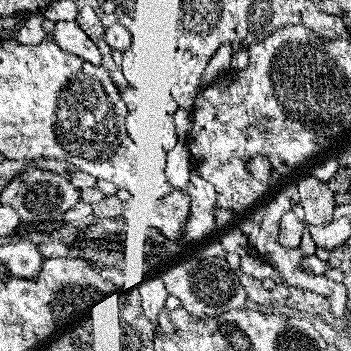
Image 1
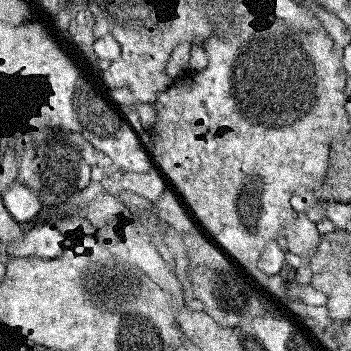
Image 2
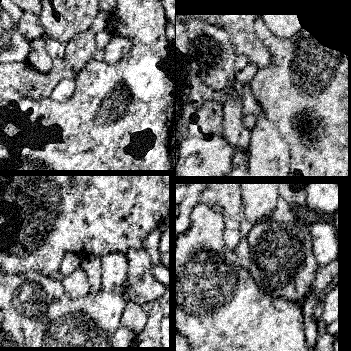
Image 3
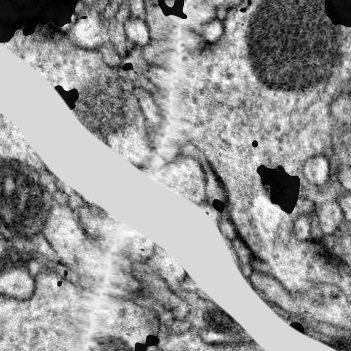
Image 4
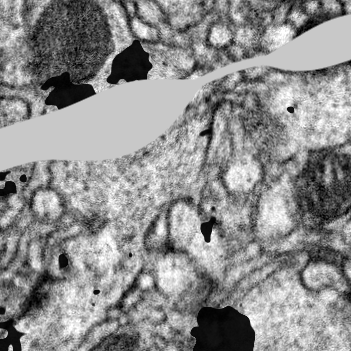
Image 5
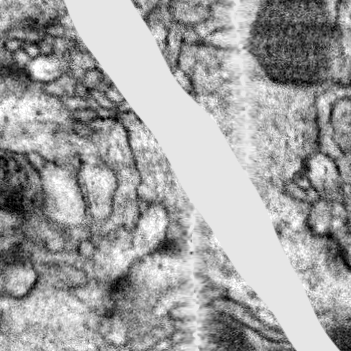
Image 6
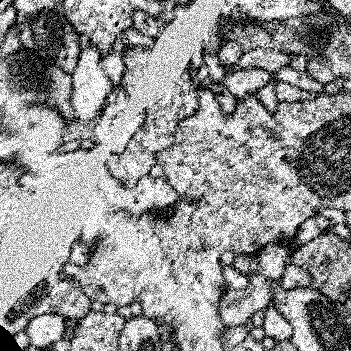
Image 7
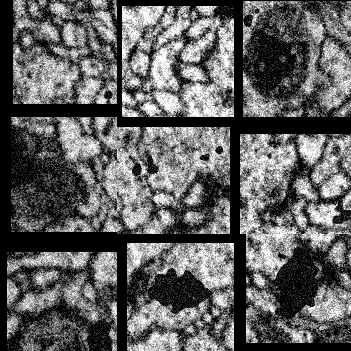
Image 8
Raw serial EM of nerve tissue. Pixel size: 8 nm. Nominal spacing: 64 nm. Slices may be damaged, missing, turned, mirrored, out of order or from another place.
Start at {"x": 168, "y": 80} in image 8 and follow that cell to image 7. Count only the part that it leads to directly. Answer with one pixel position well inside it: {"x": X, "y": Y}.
{"x": 239, "y": 83}

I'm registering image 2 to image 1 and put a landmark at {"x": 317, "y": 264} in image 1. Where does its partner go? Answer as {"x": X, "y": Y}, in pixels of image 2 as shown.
{"x": 296, "y": 290}

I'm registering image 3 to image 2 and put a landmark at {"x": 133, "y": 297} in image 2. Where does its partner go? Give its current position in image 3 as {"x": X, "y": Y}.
{"x": 296, "y": 107}

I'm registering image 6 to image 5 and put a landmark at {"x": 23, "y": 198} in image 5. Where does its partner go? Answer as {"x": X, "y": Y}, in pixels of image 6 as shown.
{"x": 345, "y": 165}

